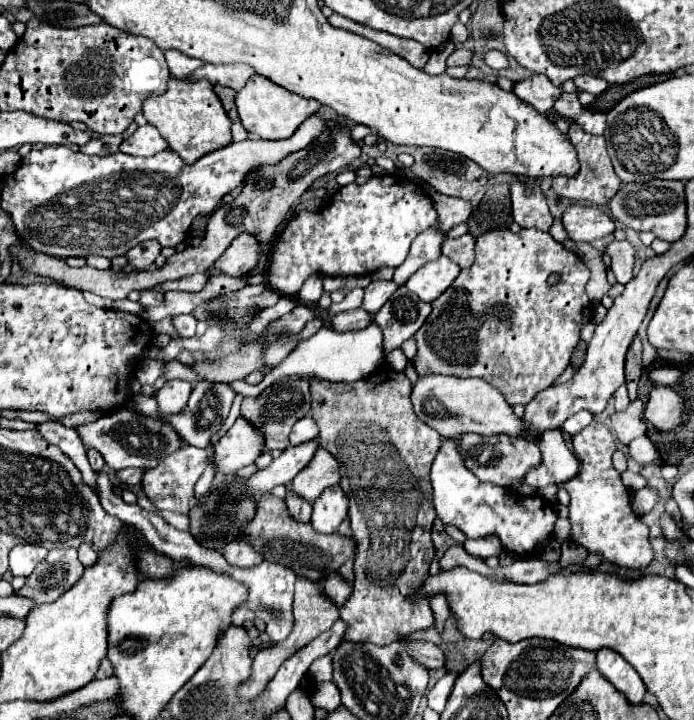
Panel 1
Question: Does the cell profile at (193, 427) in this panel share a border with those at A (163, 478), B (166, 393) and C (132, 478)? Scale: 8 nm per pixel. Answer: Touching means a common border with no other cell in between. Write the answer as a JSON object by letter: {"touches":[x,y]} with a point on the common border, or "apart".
{"A":{"touches":[196,446]},"B":{"touches":[183,407]},"C":"apart"}

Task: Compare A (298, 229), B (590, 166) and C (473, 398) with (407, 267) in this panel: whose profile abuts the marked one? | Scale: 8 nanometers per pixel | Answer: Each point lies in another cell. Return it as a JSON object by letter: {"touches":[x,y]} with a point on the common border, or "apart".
{"A":{"touches":[412,242]},"B":"apart","C":"apart"}

